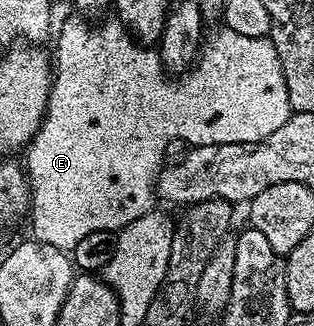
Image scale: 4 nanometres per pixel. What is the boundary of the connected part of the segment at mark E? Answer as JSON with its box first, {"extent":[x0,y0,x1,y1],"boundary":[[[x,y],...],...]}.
{"extent":[23,17,291,245],"boundary":[[[84,17],[69,18],[61,26],[61,31],[57,34],[57,47],[51,50],[51,69],[53,72],[53,83],[49,89],[49,99],[45,115],[41,121],[41,127],[35,132],[35,136],[29,141],[27,149],[24,151],[23,159],[24,169],[27,171],[29,180],[29,191],[32,194],[31,218],[33,216],[33,234],[32,241],[42,242],[43,244],[56,245],[58,243],[59,230],[66,230],[66,243],[74,243],[83,240],[83,236],[90,232],[107,232],[112,230],[120,232],[124,226],[131,224],[131,220],[139,220],[139,216],[150,213],[154,209],[153,198],[155,199],[155,179],[162,169],[163,161],[161,157],[165,154],[169,142],[178,138],[181,142],[189,142],[190,147],[194,146],[218,146],[219,144],[239,144],[240,142],[250,141],[249,126],[258,126],[256,137],[258,139],[271,136],[275,128],[283,128],[285,118],[283,116],[290,113],[291,107],[287,92],[282,88],[285,81],[283,72],[279,64],[279,52],[275,52],[273,43],[268,37],[256,38],[255,36],[239,36],[220,32],[213,38],[213,42],[206,41],[200,47],[195,61],[188,72],[182,73],[172,82],[166,74],[161,64],[160,53],[148,45],[135,40],[134,35],[129,33],[124,22],[112,20],[105,22],[102,26],[89,26]]]}

